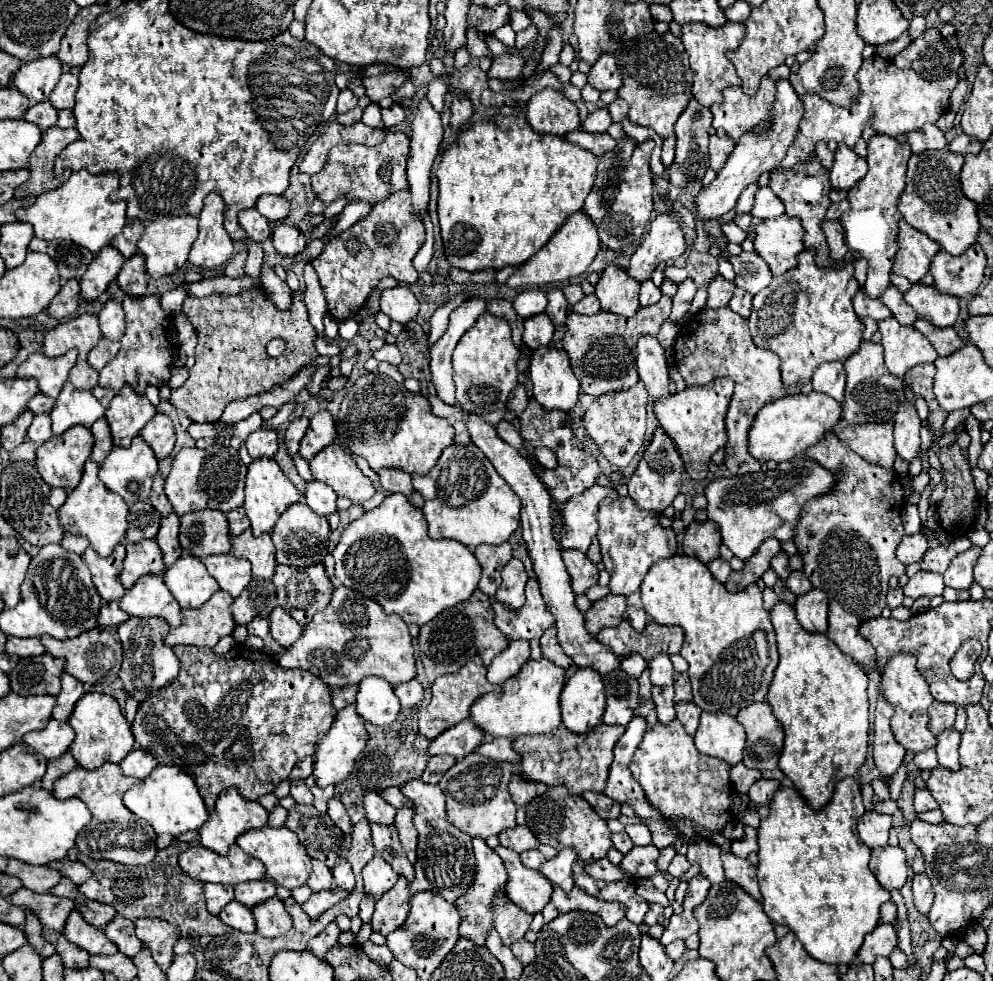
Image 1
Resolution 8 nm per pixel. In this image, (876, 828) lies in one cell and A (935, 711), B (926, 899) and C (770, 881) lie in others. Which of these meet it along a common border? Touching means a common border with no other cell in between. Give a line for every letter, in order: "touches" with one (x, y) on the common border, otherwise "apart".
A: apart
B: apart
C: touches (859, 835)

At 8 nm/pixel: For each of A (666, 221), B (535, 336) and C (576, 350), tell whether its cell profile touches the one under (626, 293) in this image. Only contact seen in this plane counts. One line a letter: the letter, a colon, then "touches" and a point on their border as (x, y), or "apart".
A: touches (632, 277)
B: apart
C: touches (620, 314)

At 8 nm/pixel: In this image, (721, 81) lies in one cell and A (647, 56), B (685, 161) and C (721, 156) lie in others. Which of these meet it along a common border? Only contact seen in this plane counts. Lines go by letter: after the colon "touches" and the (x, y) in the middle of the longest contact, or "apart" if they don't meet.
A: touches (689, 66)
B: touches (699, 103)
C: apart

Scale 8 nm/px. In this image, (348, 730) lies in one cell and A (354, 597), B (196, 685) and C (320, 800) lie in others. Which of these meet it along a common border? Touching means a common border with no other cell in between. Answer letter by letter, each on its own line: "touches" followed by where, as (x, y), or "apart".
A: touches (345, 706)
B: touches (325, 733)
C: touches (324, 787)

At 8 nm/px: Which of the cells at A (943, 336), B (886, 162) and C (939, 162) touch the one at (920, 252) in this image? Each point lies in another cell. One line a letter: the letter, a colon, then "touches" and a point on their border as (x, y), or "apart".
A: apart
B: touches (897, 246)
C: touches (922, 232)

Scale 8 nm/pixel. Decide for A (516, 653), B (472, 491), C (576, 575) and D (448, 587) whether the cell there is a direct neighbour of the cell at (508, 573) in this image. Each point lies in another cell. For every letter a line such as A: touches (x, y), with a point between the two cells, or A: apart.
A: apart
B: apart
C: apart
D: apart

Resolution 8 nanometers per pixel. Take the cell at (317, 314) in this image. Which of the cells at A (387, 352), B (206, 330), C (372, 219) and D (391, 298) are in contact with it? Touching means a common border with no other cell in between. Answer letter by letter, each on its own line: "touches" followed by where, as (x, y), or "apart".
A: apart
B: touches (307, 314)
C: touches (320, 286)
D: apart

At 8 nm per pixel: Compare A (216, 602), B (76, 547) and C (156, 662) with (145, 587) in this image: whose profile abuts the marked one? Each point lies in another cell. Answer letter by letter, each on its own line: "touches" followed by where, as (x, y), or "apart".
A: touches (180, 622)
B: apart
C: touches (152, 616)

